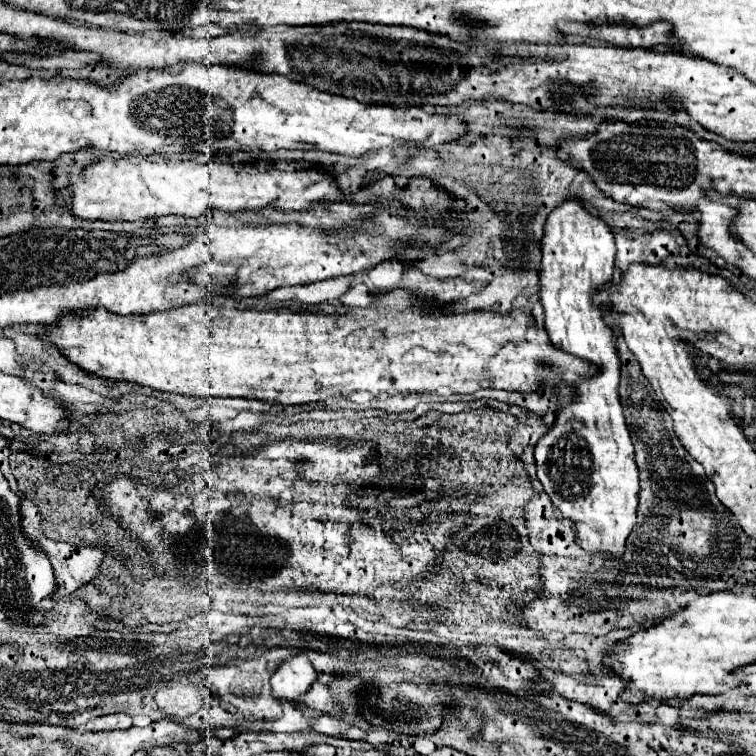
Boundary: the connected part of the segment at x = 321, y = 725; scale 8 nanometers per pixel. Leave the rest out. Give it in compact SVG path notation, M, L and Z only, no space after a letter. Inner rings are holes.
M322 715L318 719L310 719L310 729L322 735L332 735L332 737L344 737L344 739L366 739L366 733L360 731L358 727L344 723L336 717Z

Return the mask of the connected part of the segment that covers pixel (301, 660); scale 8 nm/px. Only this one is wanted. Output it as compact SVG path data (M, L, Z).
M304 653L290 655L290 659L284 659L278 665L278 671L274 671L270 679L274 695L286 699L292 705L294 705L294 695L306 693L314 681L316 681L316 671L312 669Z

